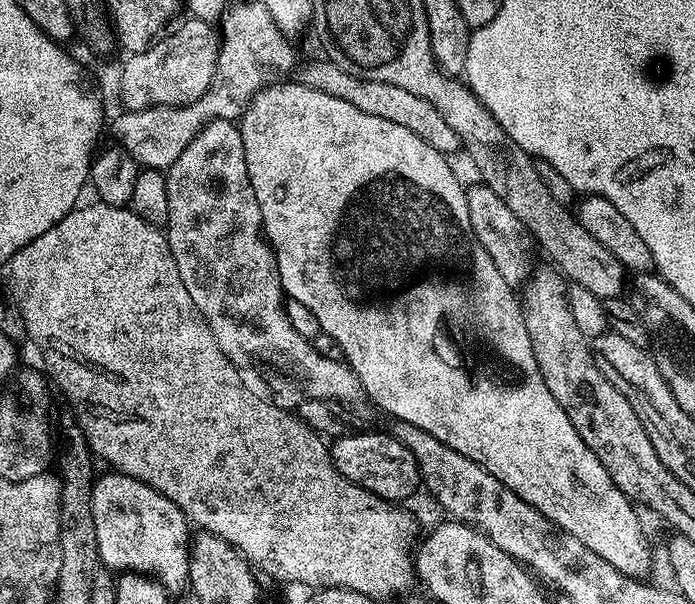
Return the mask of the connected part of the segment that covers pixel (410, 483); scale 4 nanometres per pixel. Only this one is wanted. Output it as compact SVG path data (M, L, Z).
M387 431L352 432L341 434L331 441L330 451L334 466L350 482L370 490L378 498L393 502L404 502L421 487L418 462L402 442L398 442Z

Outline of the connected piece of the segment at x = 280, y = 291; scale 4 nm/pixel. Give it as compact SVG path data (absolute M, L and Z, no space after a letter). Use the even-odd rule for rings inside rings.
M211 120L190 146L182 150L178 162L168 167L165 182L169 199L166 235L182 286L190 290L190 298L194 298L194 306L198 306L210 326L214 342L218 342L222 354L239 370L244 385L267 404L289 410L299 409L300 404L310 399L327 400L340 406L365 403L364 387L343 359L323 356L311 339L298 334L287 317L284 288L278 278L272 248L264 239L262 214L258 210L258 198L254 198L254 186L250 186L239 127L231 120Z

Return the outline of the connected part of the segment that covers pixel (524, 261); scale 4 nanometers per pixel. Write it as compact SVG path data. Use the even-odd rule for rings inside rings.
M476 182L473 188L466 191L466 210L470 210L470 226L474 230L478 242L482 242L482 250L486 250L486 254L490 254L490 262L494 262L498 274L502 274L502 278L506 278L508 284L523 285L534 271L534 263L532 264L534 241L524 231L522 222L518 222L518 218L514 218L510 206L506 206L506 202L502 202L502 198L498 198L498 194L494 194L494 190L490 190L490 186Z

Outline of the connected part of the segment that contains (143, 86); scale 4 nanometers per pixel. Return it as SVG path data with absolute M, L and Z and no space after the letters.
M184 18L184 21L180 25L178 24L167 34L161 35L146 51L129 55L128 61L123 62L120 69L120 103L127 111L137 112L139 108L153 108L159 104L169 104L180 108L184 104L194 103L198 98L202 98L202 94L206 94L206 90L214 78L221 39L217 29L205 20Z

